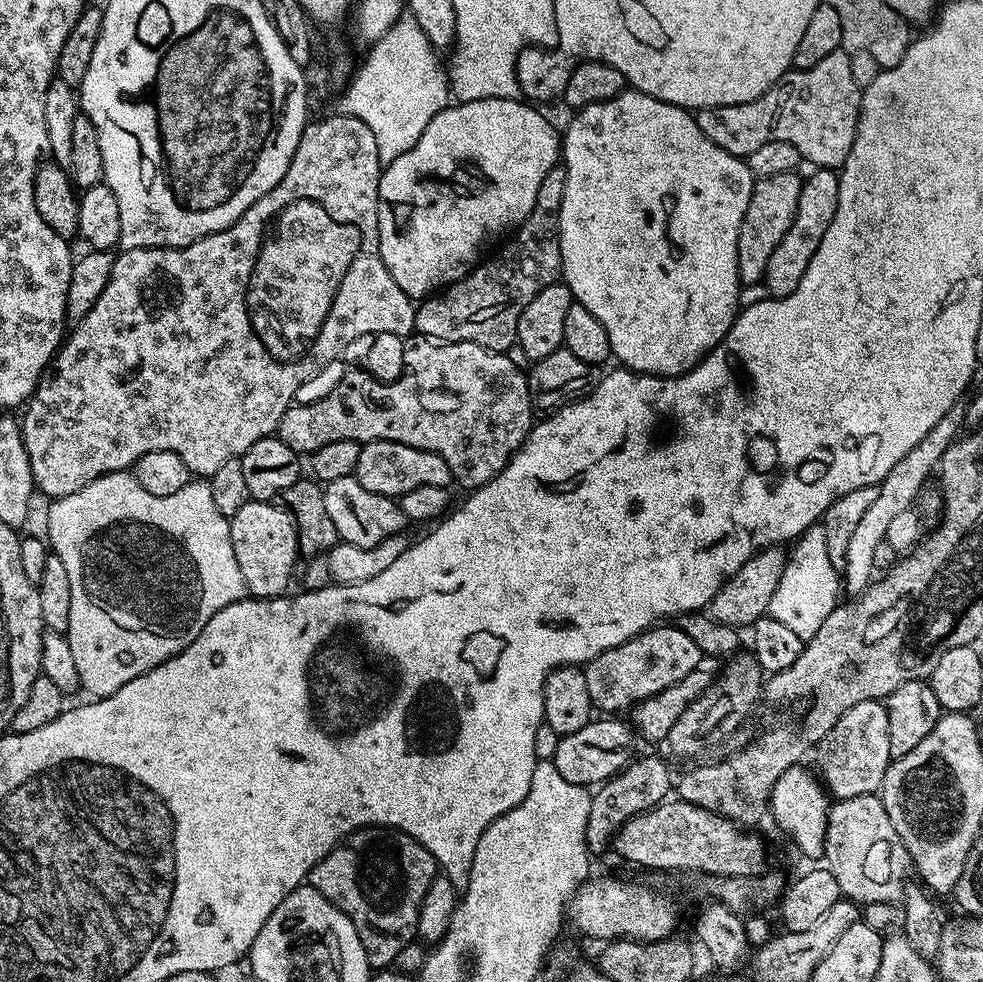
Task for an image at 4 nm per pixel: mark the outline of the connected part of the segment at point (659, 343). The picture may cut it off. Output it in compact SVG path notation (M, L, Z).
M625 90L606 102L598 102L597 104L591 104L579 109L573 116L576 117L569 122L568 129L563 129L562 132L562 163L566 170L566 194L562 198L562 210L560 211L560 249L562 250L563 283L567 284L568 289L572 291L573 301L586 306L586 310L590 310L590 314L594 314L594 318L598 318L598 322L602 322L602 327L604 327L606 335L610 338L612 356L615 359L620 359L619 363L627 368L629 372L642 372L646 376L667 376L669 378L686 374L694 366L698 366L701 360L713 348L719 346L722 338L730 330L730 326L736 321L738 309L741 307L740 289L742 285L740 283L740 275L738 274L738 230L742 230L742 218L746 218L746 205L750 203L750 194L752 193L754 183L752 172L748 169L747 159L722 150L722 146L714 146L714 142L710 142L710 138L706 138L706 134L702 134L702 130L698 130L696 117L689 109L667 104L658 98L646 95L644 92Z

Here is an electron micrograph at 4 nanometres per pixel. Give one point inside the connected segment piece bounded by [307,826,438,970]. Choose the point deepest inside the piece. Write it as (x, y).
(378, 877)

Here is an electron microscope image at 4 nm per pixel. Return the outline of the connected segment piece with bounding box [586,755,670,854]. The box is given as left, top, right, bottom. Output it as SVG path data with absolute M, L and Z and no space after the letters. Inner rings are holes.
M639 756L592 792L590 818L586 818L586 846L589 853L607 853L617 830L630 822L630 818L648 812L669 799L667 762L660 756Z

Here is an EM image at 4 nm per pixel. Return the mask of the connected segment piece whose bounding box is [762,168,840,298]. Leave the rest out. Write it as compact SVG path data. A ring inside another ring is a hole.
M816 168L803 177L803 182L802 192L798 194L798 214L794 214L790 230L782 234L782 242L774 246L774 254L770 254L770 262L766 262L762 282L772 298L794 294L794 290L798 290L798 282L802 282L802 274L806 274L806 266L810 266L810 258L814 258L814 250L818 250L818 242L822 242L826 230L830 230L830 222L834 222L838 210L840 177L833 169Z

